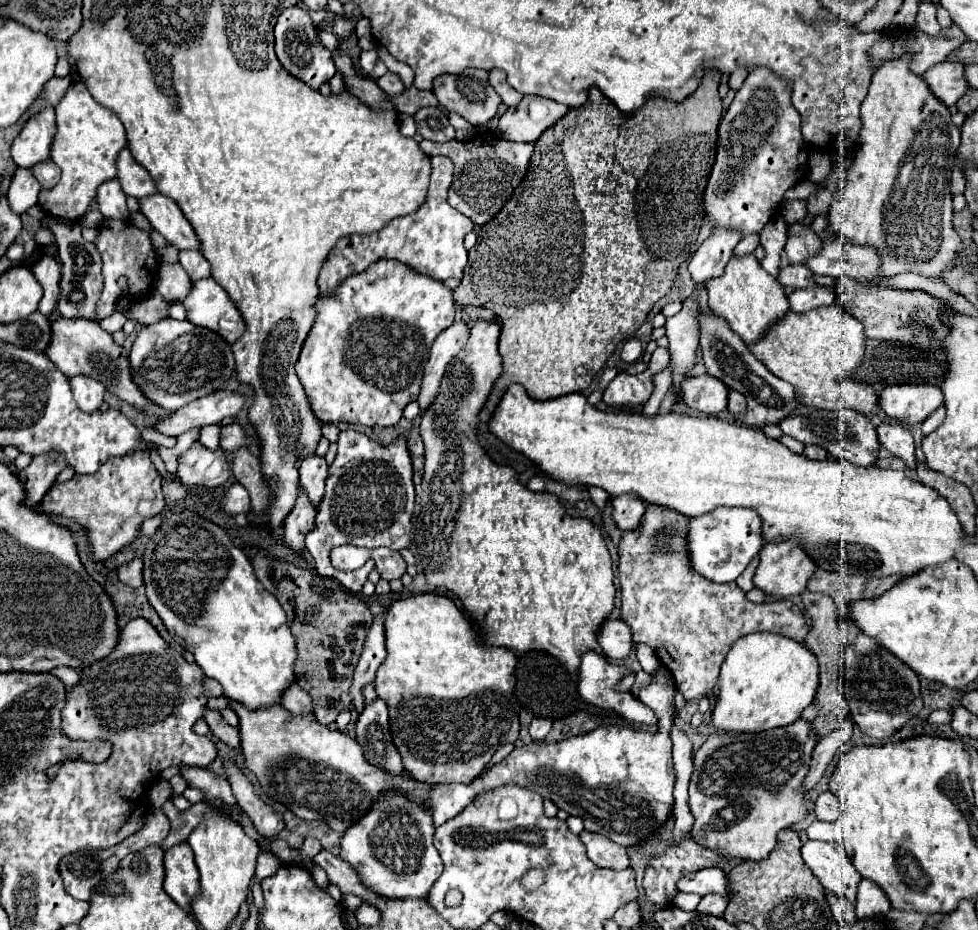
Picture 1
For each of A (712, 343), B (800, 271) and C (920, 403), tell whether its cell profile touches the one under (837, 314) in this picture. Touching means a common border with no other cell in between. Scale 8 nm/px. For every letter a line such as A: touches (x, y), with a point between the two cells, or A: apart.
A: touches (774, 374)
B: apart
C: touches (879, 402)

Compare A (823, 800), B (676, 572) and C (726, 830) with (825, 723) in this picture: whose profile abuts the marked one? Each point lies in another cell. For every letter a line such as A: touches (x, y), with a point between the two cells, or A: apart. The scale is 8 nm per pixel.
A: apart
B: touches (807, 634)
C: touches (814, 729)

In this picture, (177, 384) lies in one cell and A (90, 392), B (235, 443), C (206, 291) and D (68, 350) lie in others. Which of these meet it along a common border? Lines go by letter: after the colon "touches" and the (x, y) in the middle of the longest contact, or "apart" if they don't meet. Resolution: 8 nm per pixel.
A: apart
B: apart
C: touches (210, 329)
D: touches (142, 390)

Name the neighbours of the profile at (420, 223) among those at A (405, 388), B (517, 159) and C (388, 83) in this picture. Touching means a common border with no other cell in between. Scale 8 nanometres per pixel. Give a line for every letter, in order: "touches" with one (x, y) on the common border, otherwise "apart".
A: touches (380, 261)
B: touches (450, 186)
C: apart

